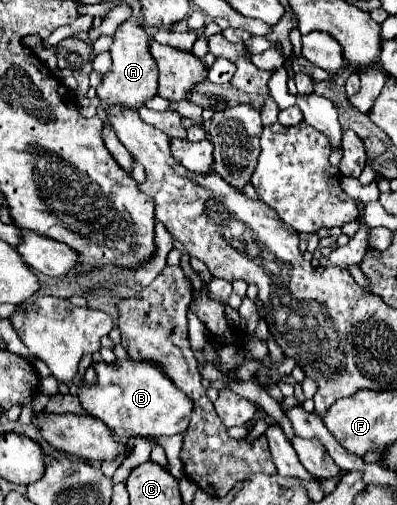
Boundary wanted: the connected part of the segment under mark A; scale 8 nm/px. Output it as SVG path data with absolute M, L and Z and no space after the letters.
M135 18L125 20L117 32L113 34L113 46L109 48L113 64L111 70L103 76L103 84L97 88L97 96L101 100L99 108L97 108L97 116L109 124L109 114L107 108L111 106L121 106L121 108L129 108L129 110L139 110L145 100L151 100L157 96L157 64L149 52L149 38L143 30L143 24Z

